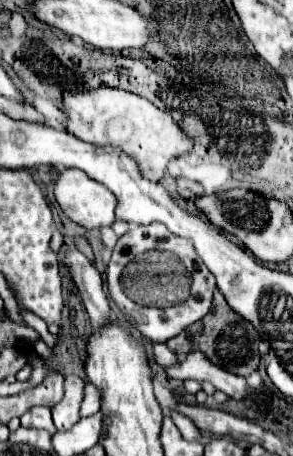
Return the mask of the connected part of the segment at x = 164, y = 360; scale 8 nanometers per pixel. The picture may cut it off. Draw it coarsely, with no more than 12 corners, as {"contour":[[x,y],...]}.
{"contour":[[153,344],[159,366],[171,366],[177,356],[165,344]]}

